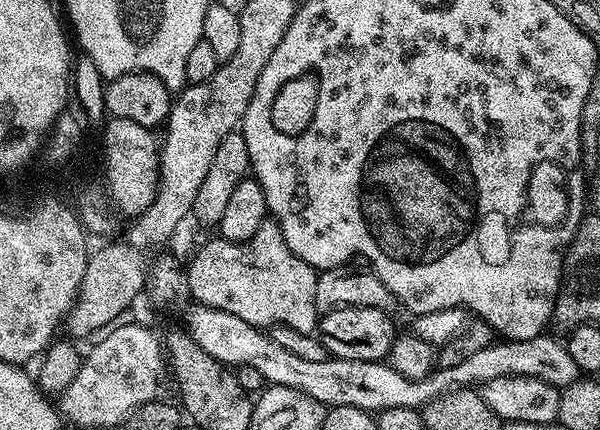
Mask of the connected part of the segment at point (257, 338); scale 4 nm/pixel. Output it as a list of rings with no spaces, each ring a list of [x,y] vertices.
[[[198,304],[192,305],[190,312],[185,329],[209,356],[231,368],[250,364],[252,368],[257,368],[257,372],[261,372],[264,383],[297,388],[327,408],[352,406],[372,412],[395,407],[419,410],[449,390],[471,388],[476,384],[497,380],[497,376],[536,378],[545,380],[545,384],[562,388],[576,382],[581,374],[577,364],[573,364],[573,356],[569,356],[566,345],[562,341],[554,342],[547,338],[546,333],[529,340],[492,341],[491,345],[481,348],[481,352],[468,356],[462,364],[437,368],[421,380],[409,380],[399,372],[393,372],[386,361],[362,362],[334,356],[324,361],[303,360],[289,352],[288,348],[275,343],[270,333],[241,320],[241,316]]]

